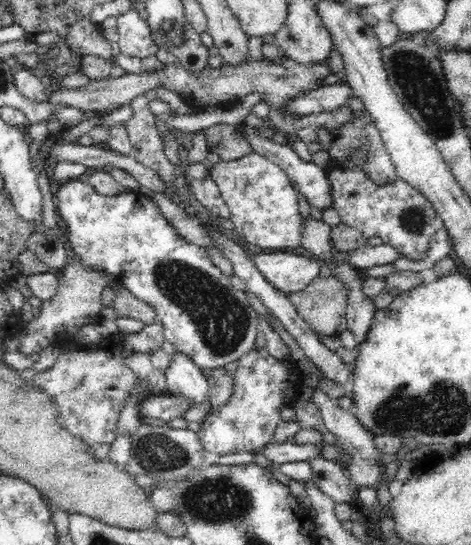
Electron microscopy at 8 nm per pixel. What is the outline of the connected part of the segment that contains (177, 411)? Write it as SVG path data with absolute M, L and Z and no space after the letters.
M181 392L173 393L173 395L148 393L147 397L141 400L139 411L141 411L141 417L170 422L181 417L193 404L193 400L185 398Z

